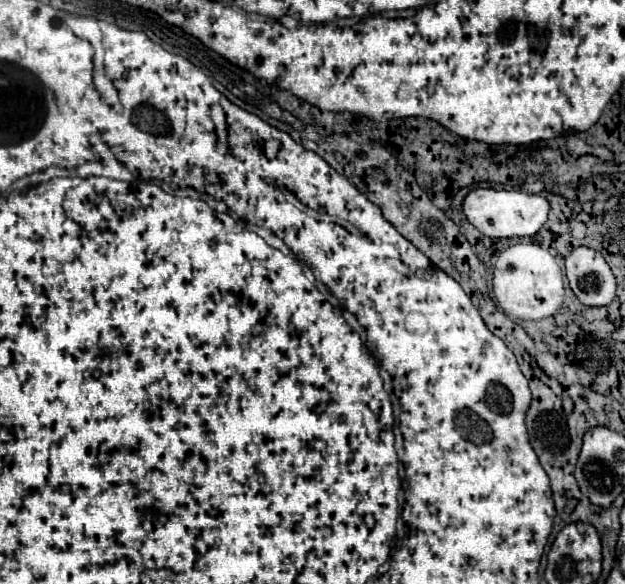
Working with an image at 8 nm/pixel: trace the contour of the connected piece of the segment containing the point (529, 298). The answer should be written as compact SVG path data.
M517 243L497 257L493 269L493 293L499 307L513 319L539 321L551 317L563 303L563 273L555 257L537 243Z

